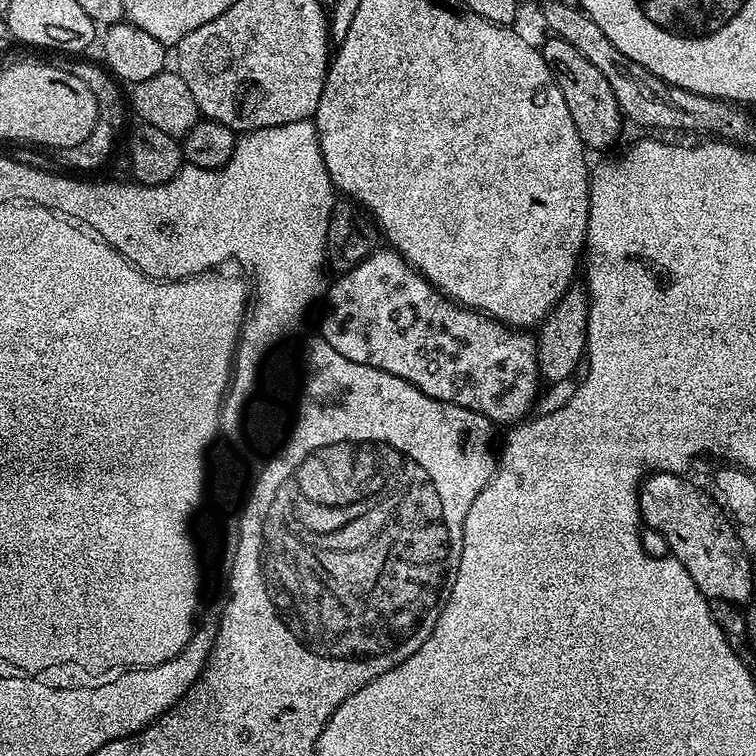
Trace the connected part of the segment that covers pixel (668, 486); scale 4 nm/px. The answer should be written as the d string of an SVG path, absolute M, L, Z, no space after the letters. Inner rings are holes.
M674 472L651 473L640 485L640 514L643 523L649 529L662 534L668 543L669 553L675 560L682 562L682 566L686 566L690 578L694 578L698 590L707 596L709 601L725 600L728 604L747 605L753 599L752 564L748 561L744 540L740 532L734 536L732 532L728 532L728 524L720 520L720 512L716 512L712 503L700 496L703 489L702 487L699 492L692 492L692 488L688 488L688 478Z

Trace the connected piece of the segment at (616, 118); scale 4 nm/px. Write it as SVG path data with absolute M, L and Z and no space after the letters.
M559 38L548 39L552 40L542 44L544 59L550 62L552 77L558 82L558 90L562 90L562 98L566 98L570 118L574 118L574 126L581 142L589 149L610 147L620 136L620 120L622 121L614 90L610 90L610 82L606 82L602 73L592 65L590 58L578 54L574 46Z

